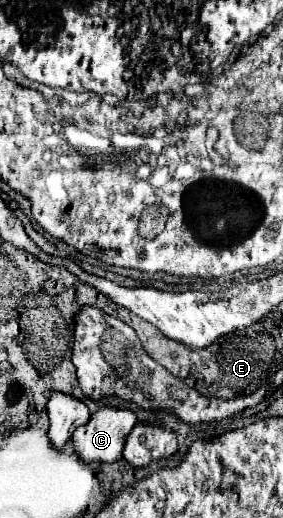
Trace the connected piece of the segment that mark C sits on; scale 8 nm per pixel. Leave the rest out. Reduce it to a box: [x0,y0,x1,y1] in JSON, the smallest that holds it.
[73,409,137,463]

